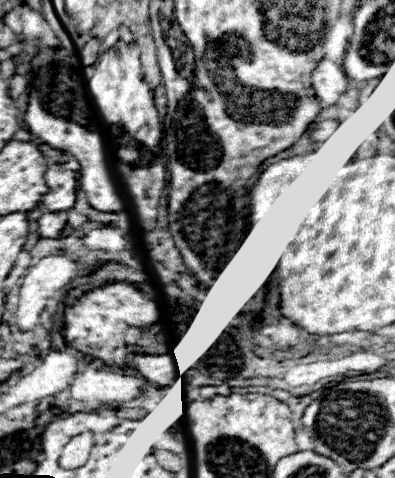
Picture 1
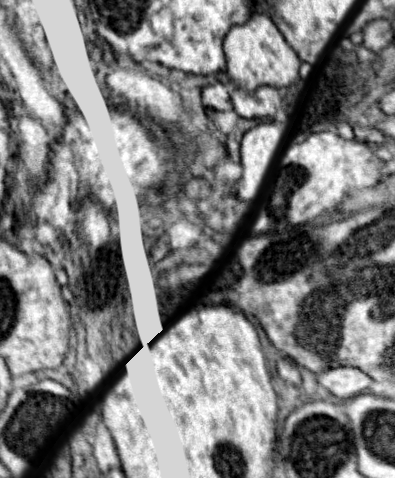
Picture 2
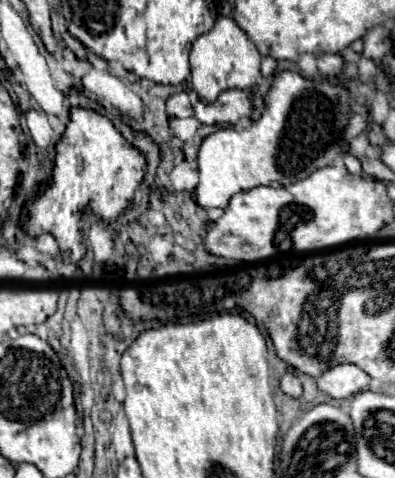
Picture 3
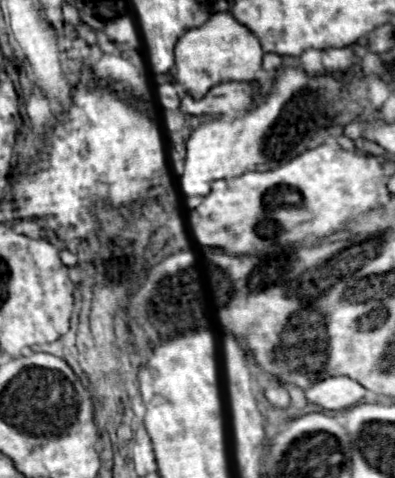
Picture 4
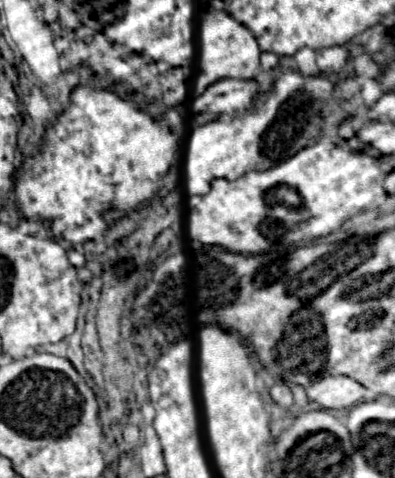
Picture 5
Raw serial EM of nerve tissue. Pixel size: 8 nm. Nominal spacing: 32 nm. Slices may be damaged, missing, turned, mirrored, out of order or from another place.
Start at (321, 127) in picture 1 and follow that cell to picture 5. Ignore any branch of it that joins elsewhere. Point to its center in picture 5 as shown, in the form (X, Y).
(281, 394)

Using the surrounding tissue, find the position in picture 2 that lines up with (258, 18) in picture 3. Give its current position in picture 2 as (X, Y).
(296, 23)

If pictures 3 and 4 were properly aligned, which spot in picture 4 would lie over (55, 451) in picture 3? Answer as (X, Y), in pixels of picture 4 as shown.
(71, 465)

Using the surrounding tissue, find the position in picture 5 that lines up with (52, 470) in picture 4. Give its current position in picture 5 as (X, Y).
(51, 472)

